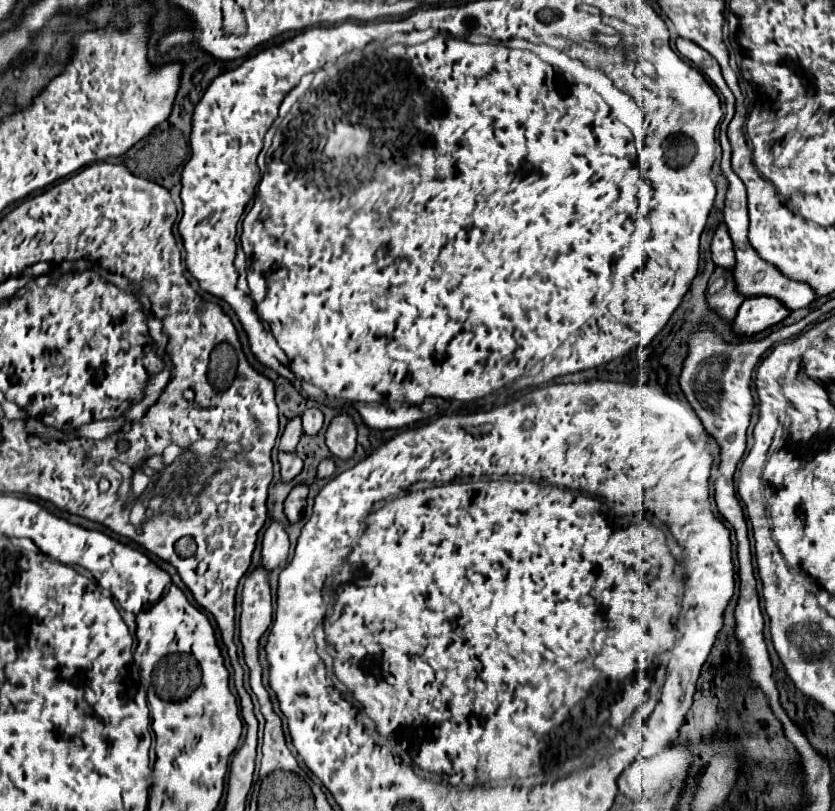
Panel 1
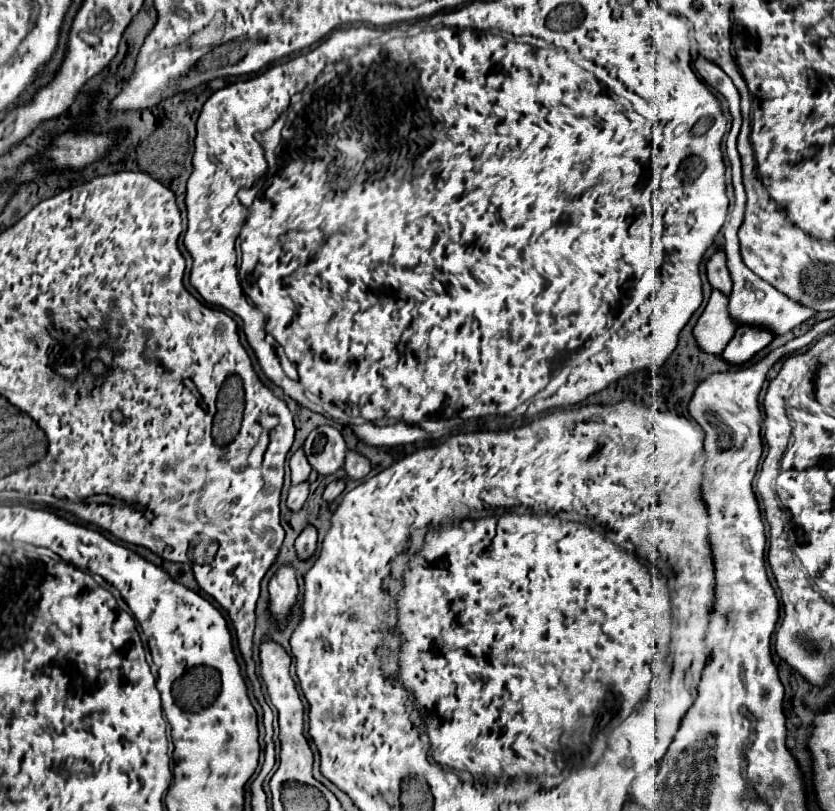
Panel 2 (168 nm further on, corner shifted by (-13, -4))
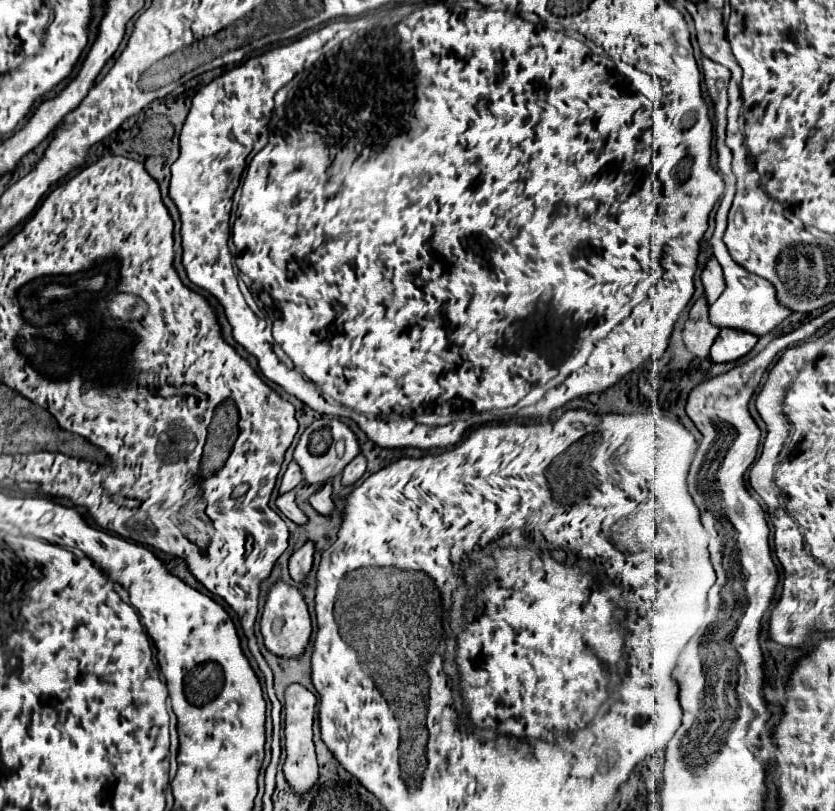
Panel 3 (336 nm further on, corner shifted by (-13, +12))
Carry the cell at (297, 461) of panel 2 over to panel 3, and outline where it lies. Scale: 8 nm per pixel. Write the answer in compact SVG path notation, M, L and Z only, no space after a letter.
M291 462L291 464L289 464L289 468L287 468L287 472L283 474L281 494L295 490L295 488L297 488L297 484L299 484L301 480L303 480L303 476L301 476L301 468L299 468L295 462Z

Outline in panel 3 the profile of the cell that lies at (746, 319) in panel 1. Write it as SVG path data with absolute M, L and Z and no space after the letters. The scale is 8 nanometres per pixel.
M721 330L715 344L711 346L709 360L723 364L723 362L735 362L741 356L745 356L757 342L757 336L749 336L747 332L737 330Z

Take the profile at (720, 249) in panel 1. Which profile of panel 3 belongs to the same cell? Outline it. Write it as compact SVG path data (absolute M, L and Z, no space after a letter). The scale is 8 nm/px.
M711 258L707 262L707 268L703 270L703 286L705 286L705 298L707 298L707 304L713 304L725 290L725 280L723 280L723 270L721 266L717 264L715 258Z

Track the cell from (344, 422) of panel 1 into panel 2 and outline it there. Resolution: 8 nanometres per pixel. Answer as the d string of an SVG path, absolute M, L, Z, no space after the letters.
M347 450L347 456L345 456L345 472L347 472L347 478L351 478L351 480L365 478L371 472L371 462L363 454L359 454L355 450Z

